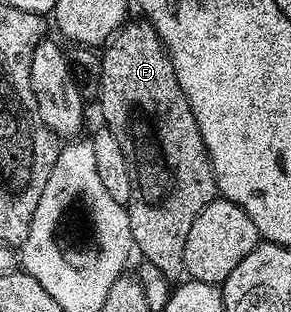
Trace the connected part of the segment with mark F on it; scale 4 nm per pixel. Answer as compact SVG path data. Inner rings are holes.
M127 20L101 50L102 78L96 104L102 108L101 124L116 135L116 143L120 143L132 175L132 195L125 211L130 217L134 249L142 252L141 256L152 263L152 267L160 267L166 277L178 279L184 273L182 264L188 230L196 223L196 215L216 199L218 188L196 115L192 115L192 107L188 107L188 99L184 99L184 91L180 91L168 51L149 21L137 20Z

